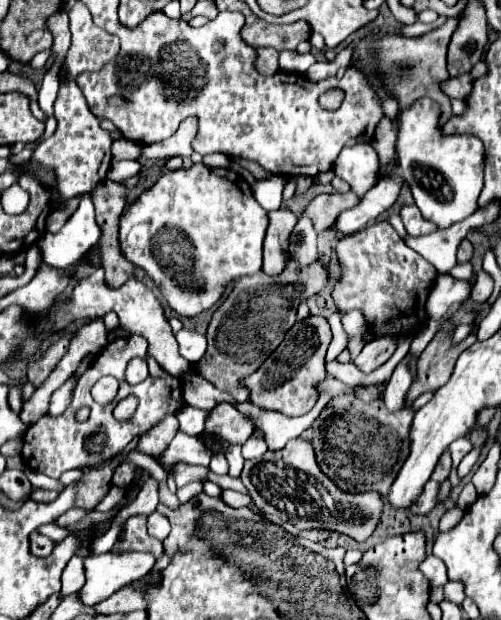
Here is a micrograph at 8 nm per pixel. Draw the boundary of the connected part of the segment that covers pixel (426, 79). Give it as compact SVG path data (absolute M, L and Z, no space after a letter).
M448 17L444 25L438 29L422 35L422 37L400 37L400 35L386 35L378 43L374 43L376 49L376 81L390 93L390 97L396 97L400 101L400 107L406 107L414 103L418 97L426 95L432 97L442 105L442 125L450 119L452 109L450 109L450 99L440 91L438 81L446 79L446 51L450 37L458 25L458 17Z

